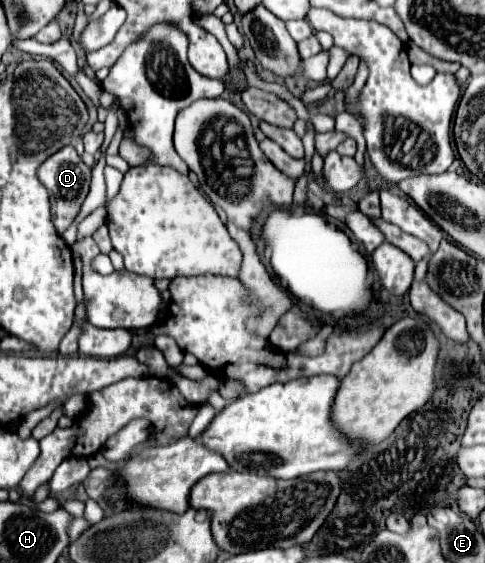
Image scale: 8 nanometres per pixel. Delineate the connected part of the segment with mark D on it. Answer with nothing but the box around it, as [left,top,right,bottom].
[37,146,91,234]

